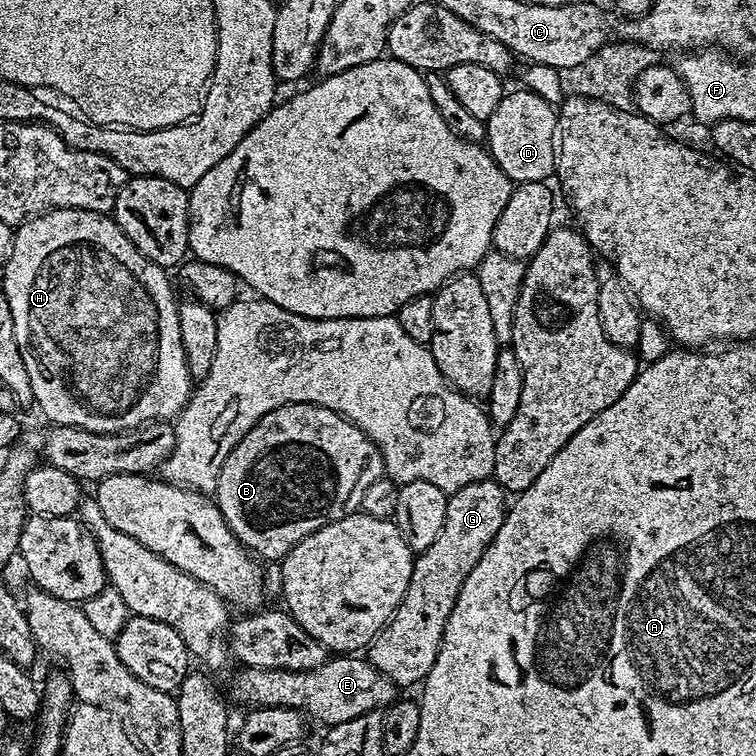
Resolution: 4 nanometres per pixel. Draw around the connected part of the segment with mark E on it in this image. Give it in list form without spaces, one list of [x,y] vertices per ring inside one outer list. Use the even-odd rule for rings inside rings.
[[[336,654],[324,660],[322,666],[314,670],[258,670],[257,668],[241,667],[240,673],[232,680],[232,696],[240,704],[248,704],[252,708],[269,708],[270,706],[282,706],[293,708],[304,713],[305,717],[317,720],[323,726],[350,722],[350,718],[358,718],[367,712],[383,710],[397,699],[398,688],[390,678],[380,673],[372,663],[360,654]]]

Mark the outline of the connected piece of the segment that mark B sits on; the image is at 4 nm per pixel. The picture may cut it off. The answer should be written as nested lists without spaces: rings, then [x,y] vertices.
[[[287,404],[278,410],[270,410],[270,414],[263,416],[241,438],[238,446],[234,446],[234,450],[230,450],[230,454],[226,458],[226,462],[222,462],[222,470],[218,474],[214,502],[220,508],[226,526],[236,535],[238,542],[252,553],[253,557],[259,558],[261,561],[280,562],[298,542],[302,542],[302,538],[314,534],[314,530],[318,530],[330,522],[338,522],[338,518],[346,518],[351,512],[357,511],[362,502],[362,494],[366,494],[370,482],[381,479],[384,475],[382,454],[376,449],[376,443],[357,424],[352,424],[346,417],[339,416],[338,413],[325,408],[320,408],[317,404]]]

